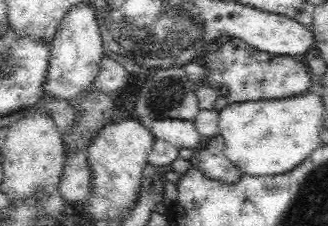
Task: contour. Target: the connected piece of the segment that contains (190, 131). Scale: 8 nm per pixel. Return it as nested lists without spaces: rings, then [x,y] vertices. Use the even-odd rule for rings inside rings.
[[[162,119],[145,123],[155,138],[163,139],[176,149],[197,150],[204,143],[194,120]]]

